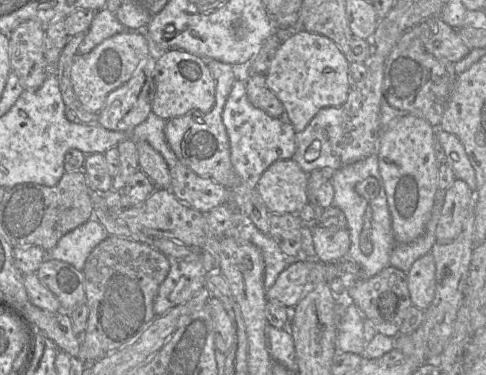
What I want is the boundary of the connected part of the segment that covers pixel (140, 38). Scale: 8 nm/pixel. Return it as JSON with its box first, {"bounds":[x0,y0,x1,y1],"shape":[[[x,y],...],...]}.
{"bounds":[71,30,161,113],"shape":[[[128,30],[115,34],[97,45],[89,53],[76,54],[71,69],[74,93],[88,110],[99,113],[110,92],[126,83],[149,55],[157,59],[161,50],[153,47],[144,30]]]}

